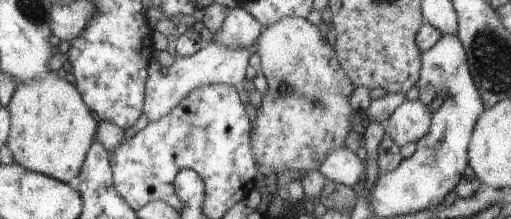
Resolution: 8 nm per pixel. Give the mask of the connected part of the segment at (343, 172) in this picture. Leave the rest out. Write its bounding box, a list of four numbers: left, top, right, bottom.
[318,146,364,187]

